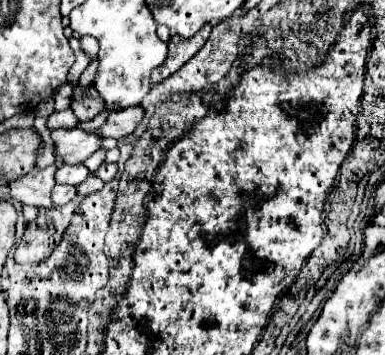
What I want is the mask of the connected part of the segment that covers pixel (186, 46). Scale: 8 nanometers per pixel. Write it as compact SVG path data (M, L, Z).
M205 24L191 38L181 38L181 36L175 36L173 34L171 40L167 42L167 46L169 46L169 52L167 54L169 56L167 56L167 60L159 68L155 68L155 72L151 72L151 80L155 84L159 84L161 80L165 80L173 72L177 72L189 58L193 58L201 50L201 46L207 42L209 34L211 34L211 24Z

